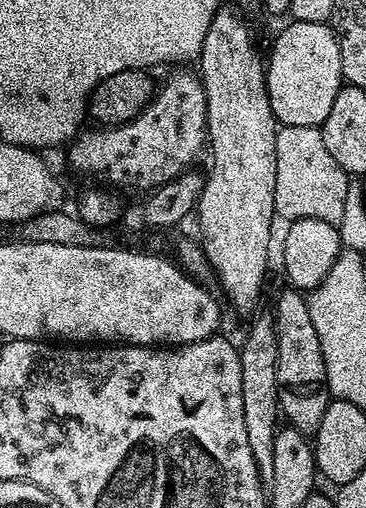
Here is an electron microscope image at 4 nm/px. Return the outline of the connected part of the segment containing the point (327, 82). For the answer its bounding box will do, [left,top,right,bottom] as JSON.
[264,20,344,127]

